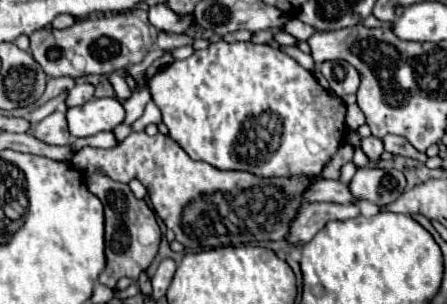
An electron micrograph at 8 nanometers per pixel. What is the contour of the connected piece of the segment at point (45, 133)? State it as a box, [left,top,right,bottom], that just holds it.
[30,111,70,145]

